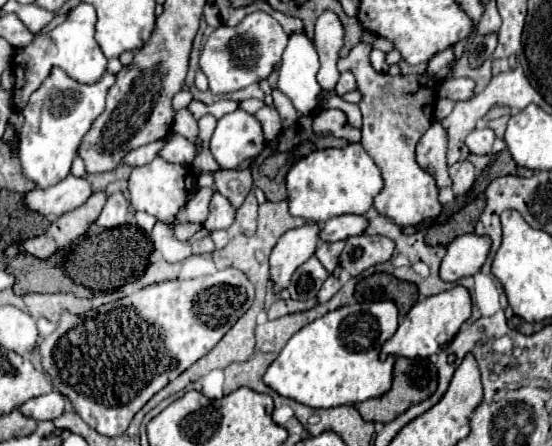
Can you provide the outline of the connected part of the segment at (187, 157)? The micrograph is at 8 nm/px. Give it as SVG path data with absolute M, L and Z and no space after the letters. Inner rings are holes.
M172 133L164 147L160 149L160 157L170 161L170 163L180 163L180 165L190 165L196 157L196 145L190 143L188 139L184 139L182 135Z

